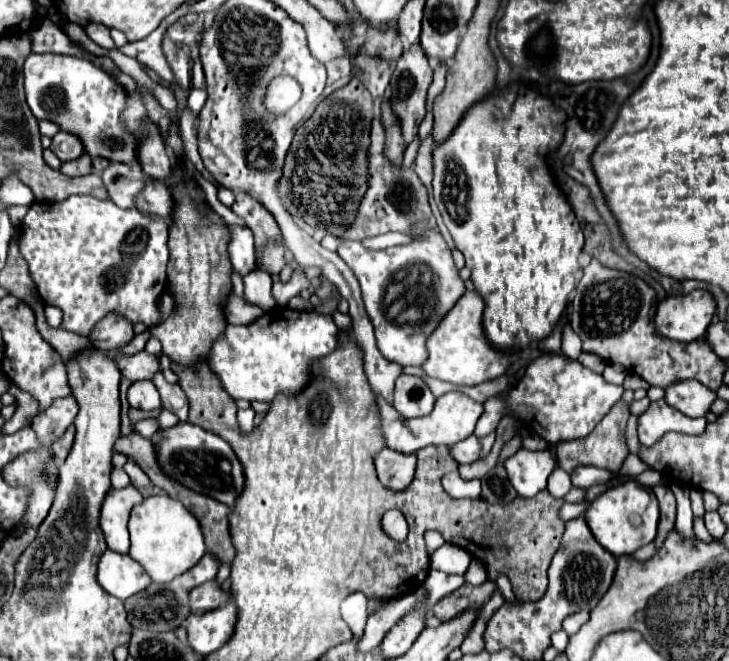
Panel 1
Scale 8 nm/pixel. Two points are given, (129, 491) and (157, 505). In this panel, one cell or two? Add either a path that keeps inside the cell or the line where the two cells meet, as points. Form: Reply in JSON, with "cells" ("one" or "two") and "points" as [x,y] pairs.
{"cells":"two","points":[[129,554],[131,548],[129,530],[127,527],[129,517],[132,513],[132,510],[138,504],[141,504],[145,499]]}

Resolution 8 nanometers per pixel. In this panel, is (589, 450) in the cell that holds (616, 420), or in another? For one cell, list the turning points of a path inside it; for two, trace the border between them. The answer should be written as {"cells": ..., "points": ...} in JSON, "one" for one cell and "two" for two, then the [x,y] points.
{"cells":"one","points":[[589,446]]}

